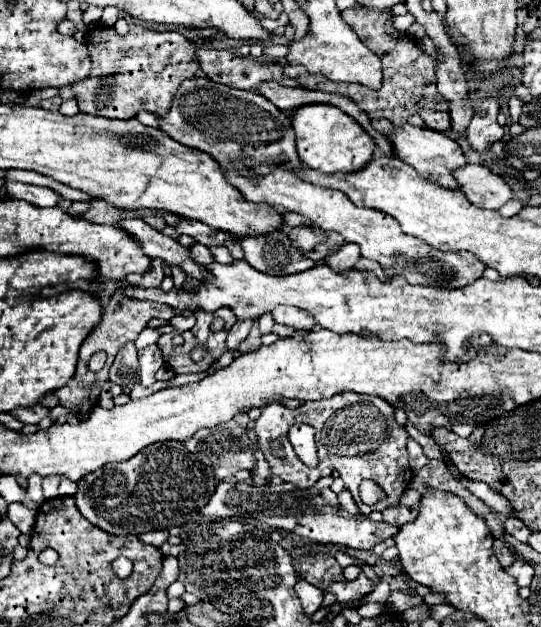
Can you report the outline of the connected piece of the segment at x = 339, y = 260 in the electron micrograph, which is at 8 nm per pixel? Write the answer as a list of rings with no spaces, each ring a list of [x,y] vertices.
[[[344,243],[340,249],[332,251],[326,257],[326,265],[330,265],[334,271],[348,271],[354,267],[358,257],[360,257],[360,249],[356,247],[356,243]]]

